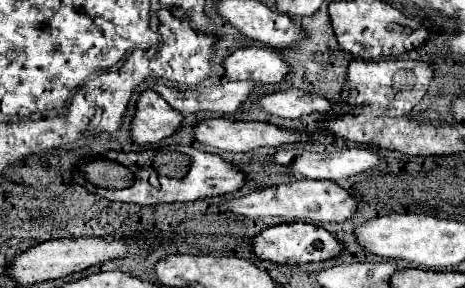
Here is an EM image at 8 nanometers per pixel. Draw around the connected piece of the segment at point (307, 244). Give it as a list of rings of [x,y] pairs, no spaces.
[[[289,223],[289,225],[275,225],[265,229],[253,239],[253,251],[259,259],[269,259],[273,263],[285,263],[285,265],[295,265],[295,263],[319,263],[319,261],[329,261],[343,251],[343,243],[339,243],[329,231],[323,227],[315,227],[309,223]]]

